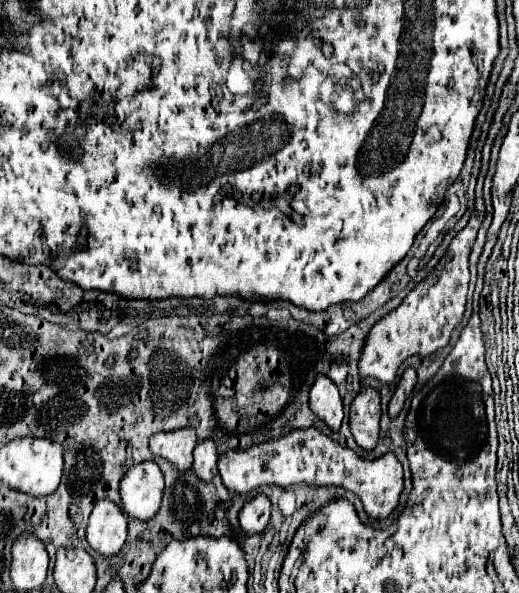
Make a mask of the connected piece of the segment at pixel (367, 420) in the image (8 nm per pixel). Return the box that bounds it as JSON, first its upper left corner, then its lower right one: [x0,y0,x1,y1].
[350,389,380,451]

